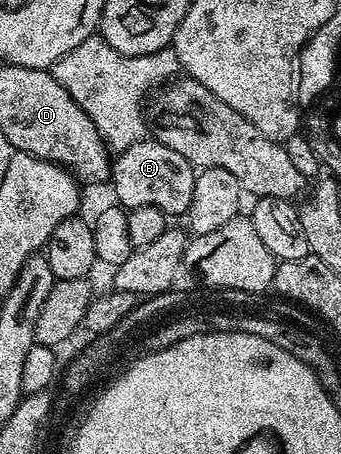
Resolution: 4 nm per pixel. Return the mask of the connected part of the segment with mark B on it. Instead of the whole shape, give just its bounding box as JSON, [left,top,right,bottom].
[110,136,197,216]

